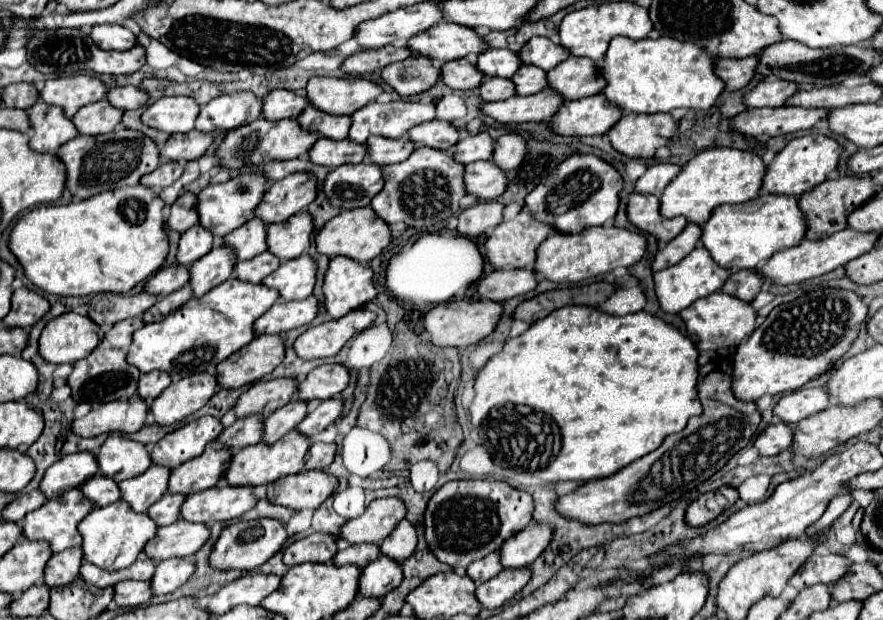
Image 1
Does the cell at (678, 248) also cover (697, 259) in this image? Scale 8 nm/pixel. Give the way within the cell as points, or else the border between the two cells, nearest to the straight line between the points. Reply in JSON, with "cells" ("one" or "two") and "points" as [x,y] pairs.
{"cells":"two","points":[[654,272],[659,272],[667,269],[667,267],[676,265],[699,245]]}

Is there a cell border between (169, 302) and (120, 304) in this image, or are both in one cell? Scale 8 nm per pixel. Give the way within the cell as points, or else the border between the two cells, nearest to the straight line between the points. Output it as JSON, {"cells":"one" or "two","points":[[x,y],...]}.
{"cells":"two","points":[[142,316],[143,313],[145,313],[145,311],[149,309],[149,307],[152,307],[158,301],[158,298]]}

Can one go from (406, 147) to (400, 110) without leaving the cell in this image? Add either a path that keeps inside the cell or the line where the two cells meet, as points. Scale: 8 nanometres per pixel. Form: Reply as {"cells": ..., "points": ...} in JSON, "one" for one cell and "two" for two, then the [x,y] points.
{"cells":"two","points":[[364,144],[364,142],[368,138],[371,138],[372,136],[379,136],[389,139],[402,139],[403,137],[406,137]]}

